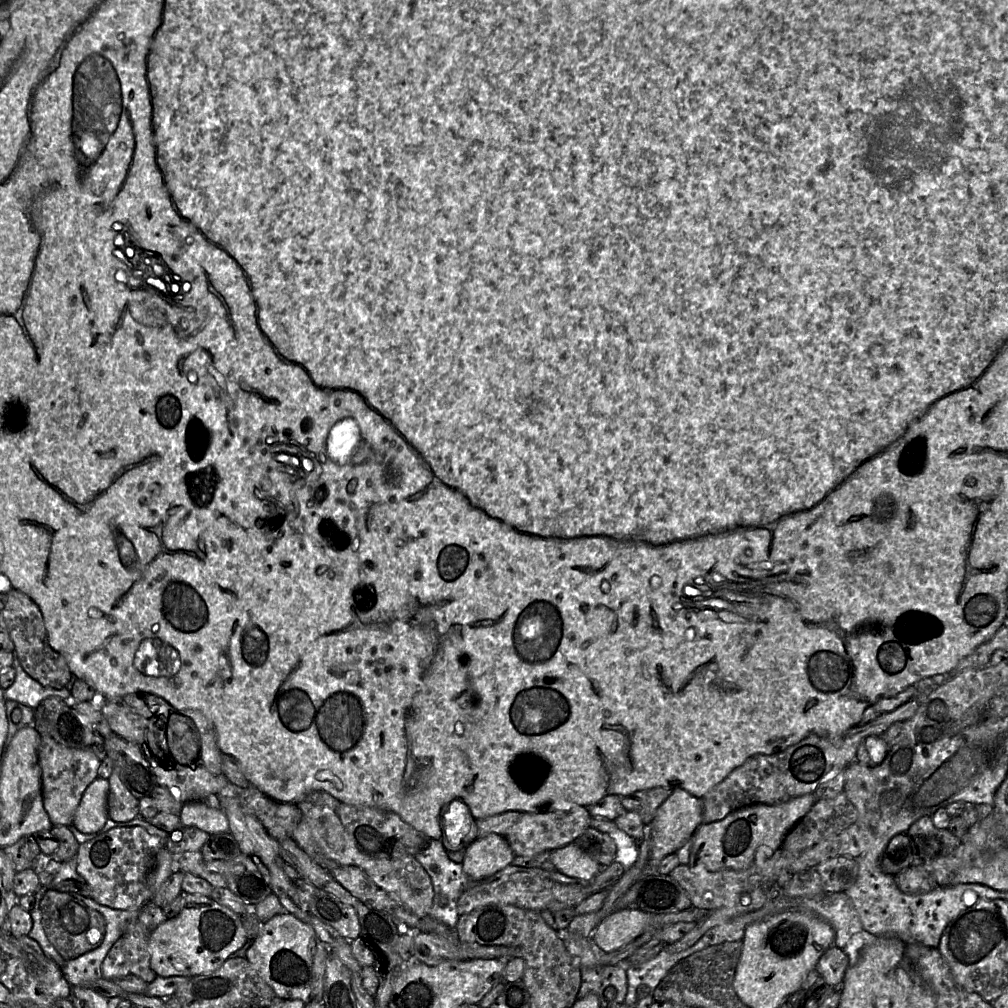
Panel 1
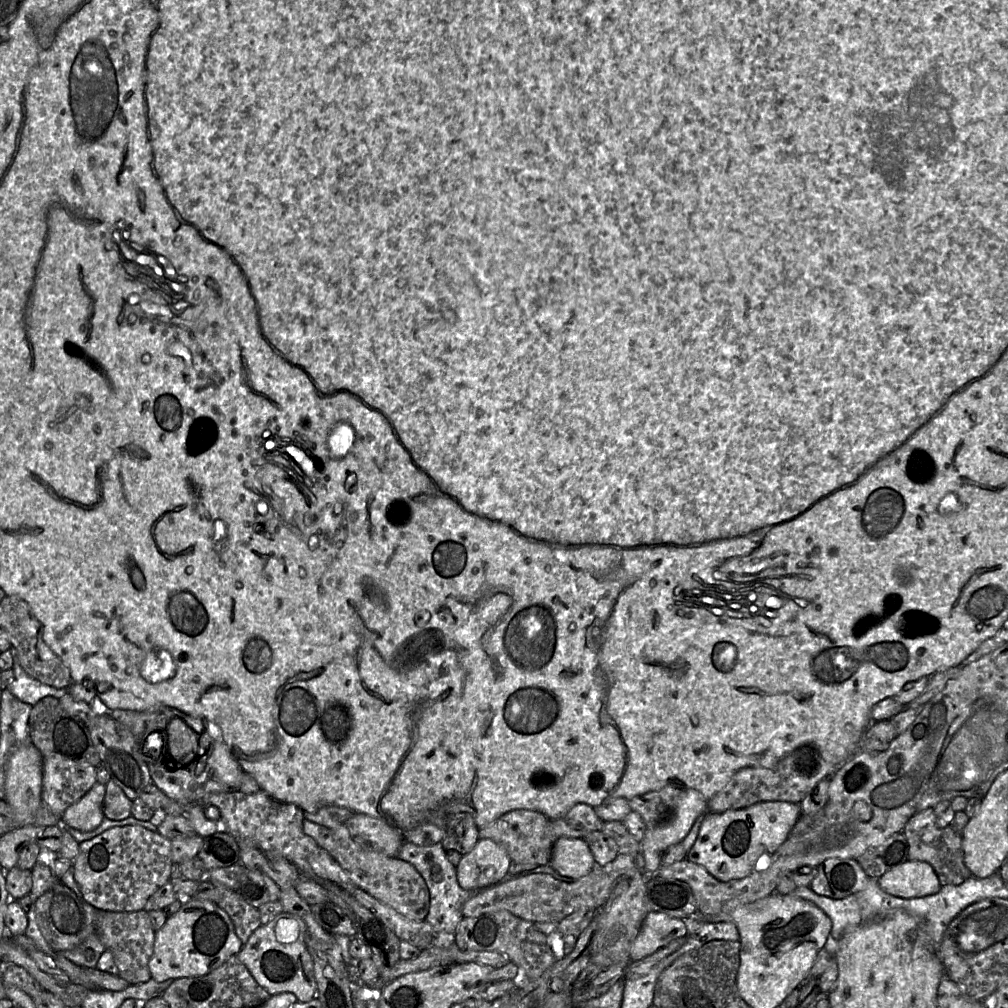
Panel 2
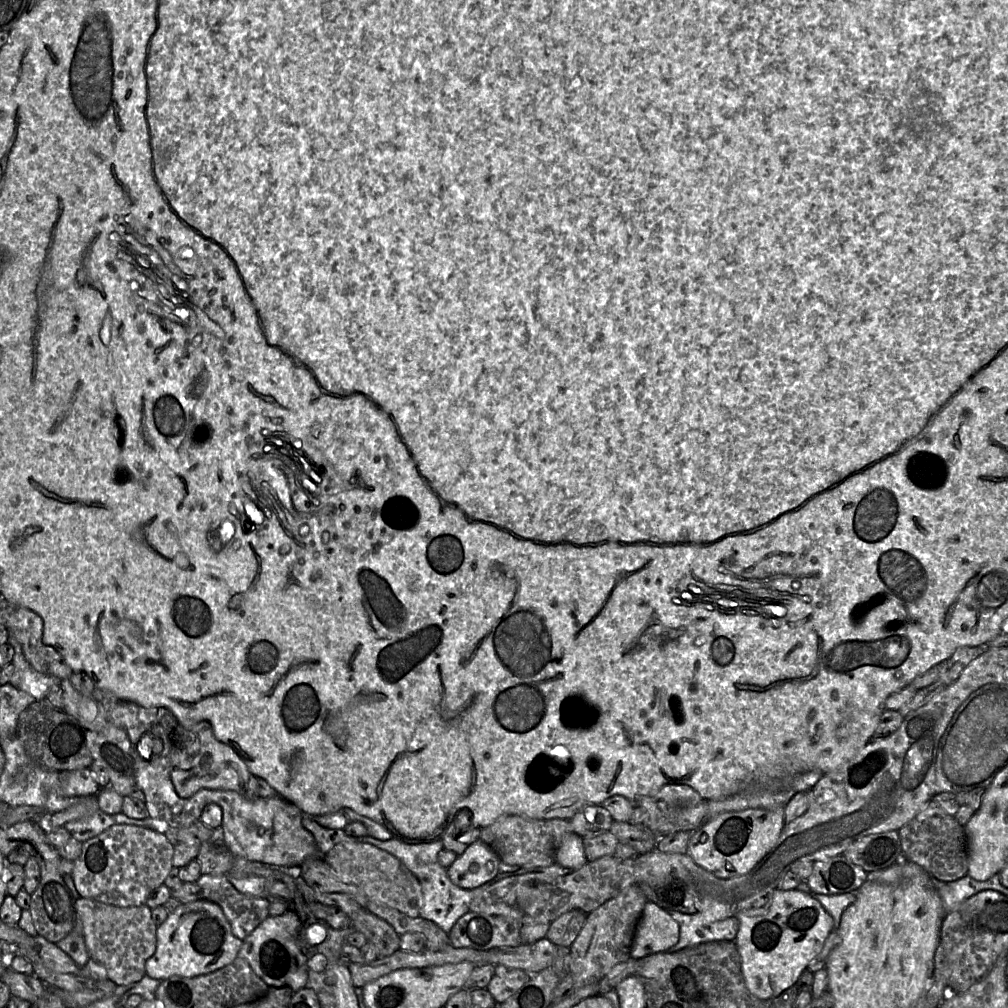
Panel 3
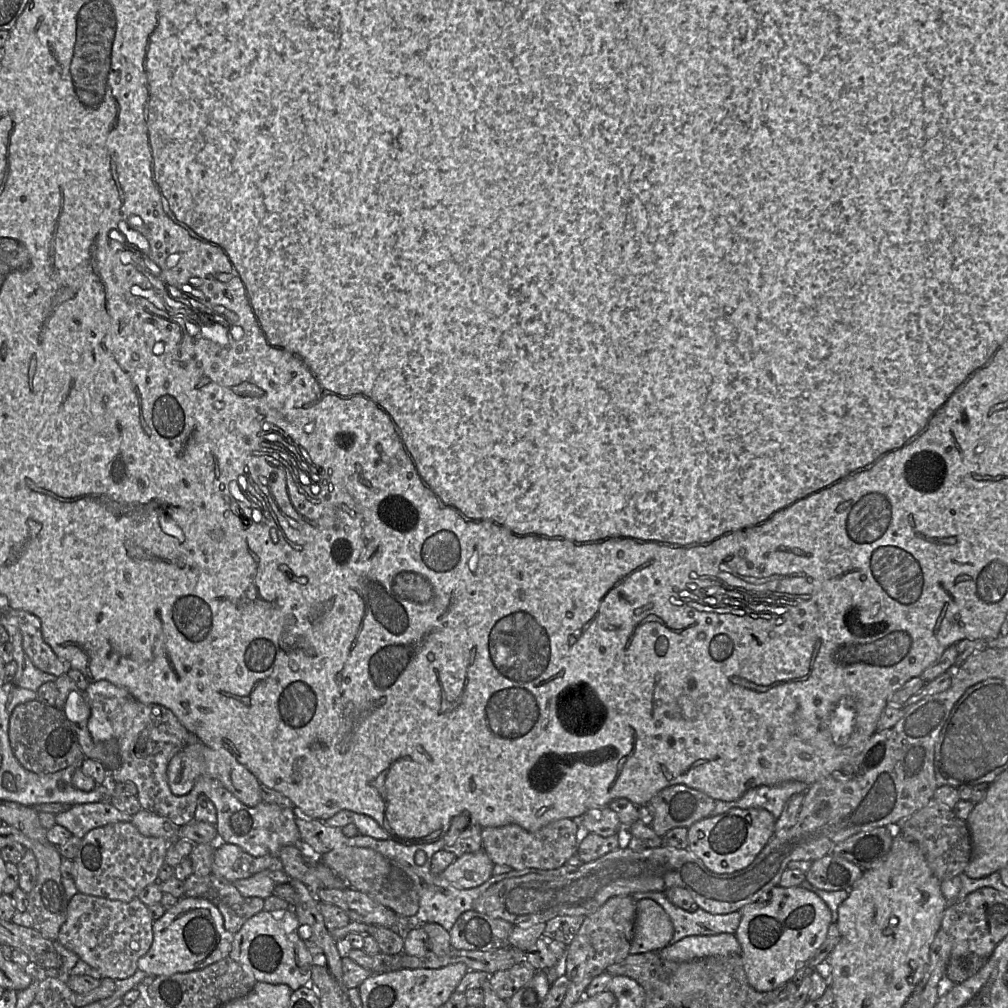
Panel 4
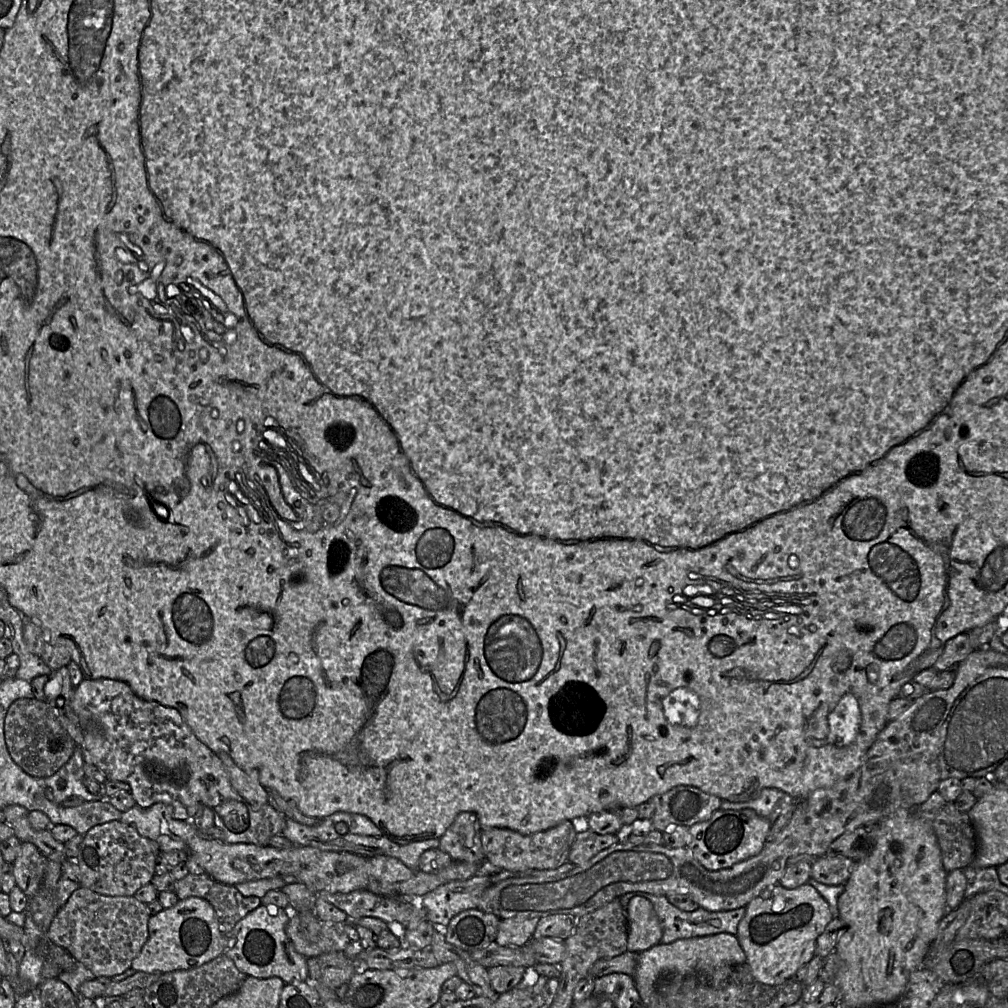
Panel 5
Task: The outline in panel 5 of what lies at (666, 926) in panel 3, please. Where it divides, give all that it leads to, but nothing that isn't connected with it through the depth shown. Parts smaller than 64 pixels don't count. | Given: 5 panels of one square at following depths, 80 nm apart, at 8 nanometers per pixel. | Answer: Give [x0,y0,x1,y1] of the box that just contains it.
[625,896,663,953]

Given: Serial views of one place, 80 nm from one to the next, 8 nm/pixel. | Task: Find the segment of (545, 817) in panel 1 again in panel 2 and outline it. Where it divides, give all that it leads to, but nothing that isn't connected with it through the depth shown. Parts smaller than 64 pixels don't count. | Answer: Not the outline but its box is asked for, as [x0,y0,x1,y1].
[546,805,603,840]

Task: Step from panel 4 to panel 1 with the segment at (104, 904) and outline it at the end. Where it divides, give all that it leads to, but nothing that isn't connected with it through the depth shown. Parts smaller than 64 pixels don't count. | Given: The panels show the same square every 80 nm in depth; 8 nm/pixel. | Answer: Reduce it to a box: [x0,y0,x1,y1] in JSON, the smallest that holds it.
[123,920,157,984]

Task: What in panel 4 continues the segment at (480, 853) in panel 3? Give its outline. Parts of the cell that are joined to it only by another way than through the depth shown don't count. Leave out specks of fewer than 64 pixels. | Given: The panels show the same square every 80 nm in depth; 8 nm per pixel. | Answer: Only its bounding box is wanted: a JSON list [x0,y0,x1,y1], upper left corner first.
[440,849,493,889]

